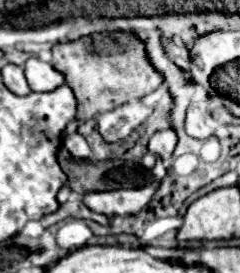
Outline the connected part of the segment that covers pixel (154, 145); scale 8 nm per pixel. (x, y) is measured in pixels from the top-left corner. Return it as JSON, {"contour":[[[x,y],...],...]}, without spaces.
{"contour":[[[161,130],[161,132],[155,132],[149,140],[149,152],[159,156],[163,162],[169,162],[171,160],[171,154],[177,146],[177,134],[173,130]]]}

